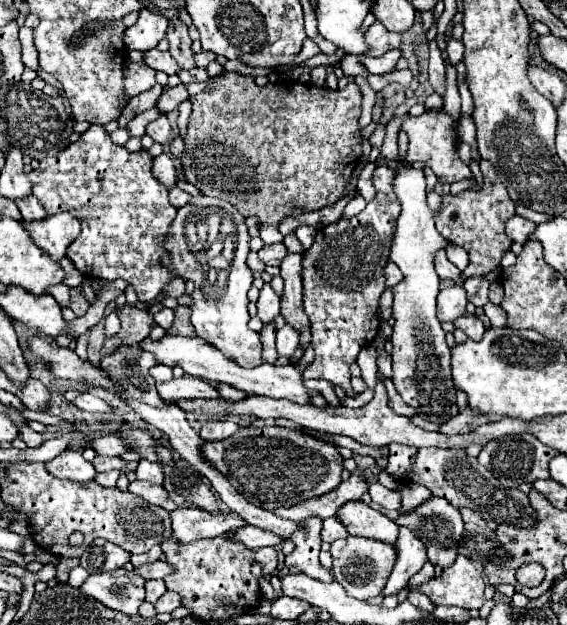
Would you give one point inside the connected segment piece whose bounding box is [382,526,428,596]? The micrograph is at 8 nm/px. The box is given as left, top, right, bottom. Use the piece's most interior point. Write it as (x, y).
(411, 554)

